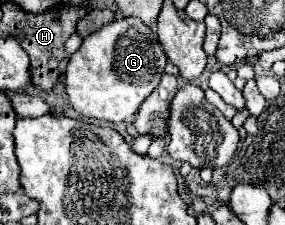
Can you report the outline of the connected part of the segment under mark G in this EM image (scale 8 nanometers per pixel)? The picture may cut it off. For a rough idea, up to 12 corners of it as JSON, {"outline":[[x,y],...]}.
{"outline":[[117,18],[69,58],[65,92],[121,124],[167,56],[151,28]]}

